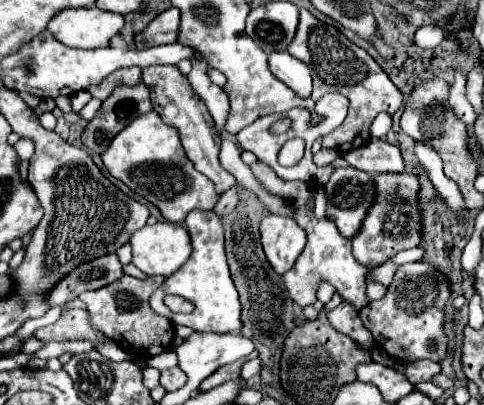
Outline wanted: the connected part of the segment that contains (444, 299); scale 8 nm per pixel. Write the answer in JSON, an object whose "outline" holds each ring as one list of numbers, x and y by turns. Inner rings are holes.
{"outline":[[410,262,398,266,392,284,388,286,384,298,370,302,360,310,364,326,372,332,374,344,384,348,386,354,400,362,416,362,420,358,442,362,448,352,448,338,444,332,444,314,450,300,450,280,430,262],[434,338,438,350,430,352,426,342]]}

